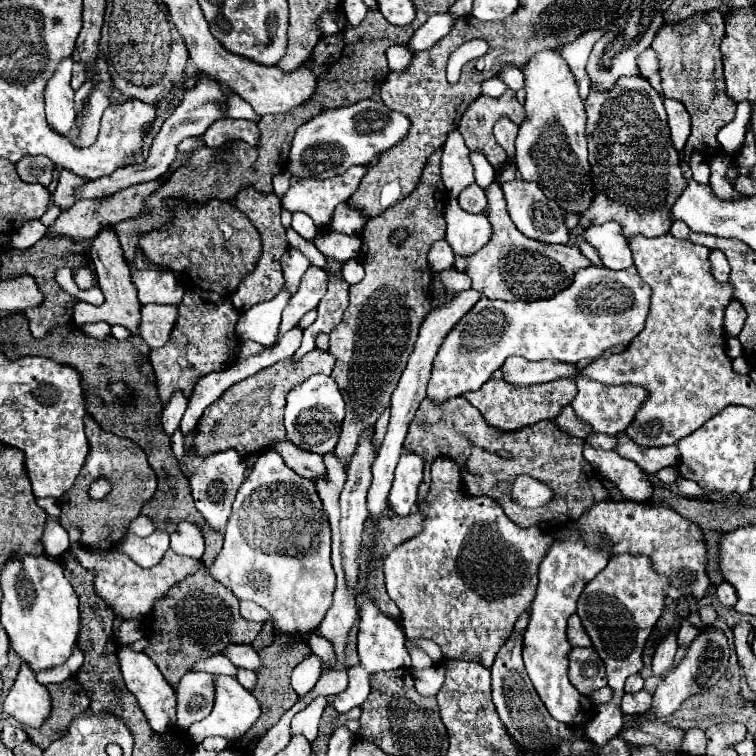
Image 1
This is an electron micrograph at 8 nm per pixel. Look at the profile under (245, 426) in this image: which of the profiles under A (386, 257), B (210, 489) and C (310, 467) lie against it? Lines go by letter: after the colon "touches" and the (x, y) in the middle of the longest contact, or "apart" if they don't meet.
A: touches (334, 360)
B: touches (215, 452)
C: touches (278, 441)

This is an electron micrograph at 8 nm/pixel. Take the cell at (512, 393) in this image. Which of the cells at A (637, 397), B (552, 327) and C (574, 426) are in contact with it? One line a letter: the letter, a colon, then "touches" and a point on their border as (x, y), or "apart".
A: touches (576, 388)
B: touches (478, 389)
C: touches (560, 409)

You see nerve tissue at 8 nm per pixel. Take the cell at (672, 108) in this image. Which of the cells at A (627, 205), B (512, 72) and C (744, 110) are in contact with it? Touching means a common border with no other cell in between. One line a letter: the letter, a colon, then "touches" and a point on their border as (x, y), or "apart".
A: touches (669, 128)
B: apart
C: apart

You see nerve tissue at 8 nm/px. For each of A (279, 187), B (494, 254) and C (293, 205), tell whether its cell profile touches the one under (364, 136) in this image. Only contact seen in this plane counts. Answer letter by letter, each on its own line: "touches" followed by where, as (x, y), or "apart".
A: touches (290, 172)
B: apart
C: touches (331, 176)

